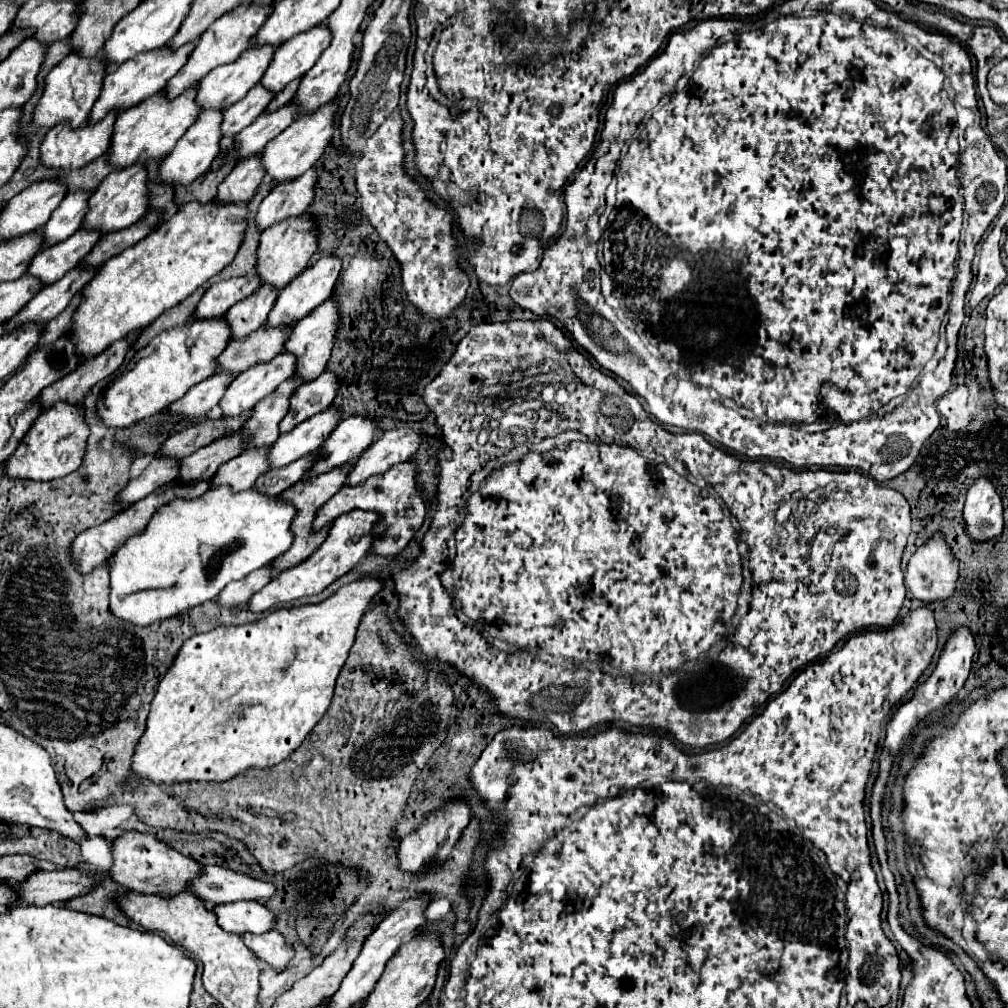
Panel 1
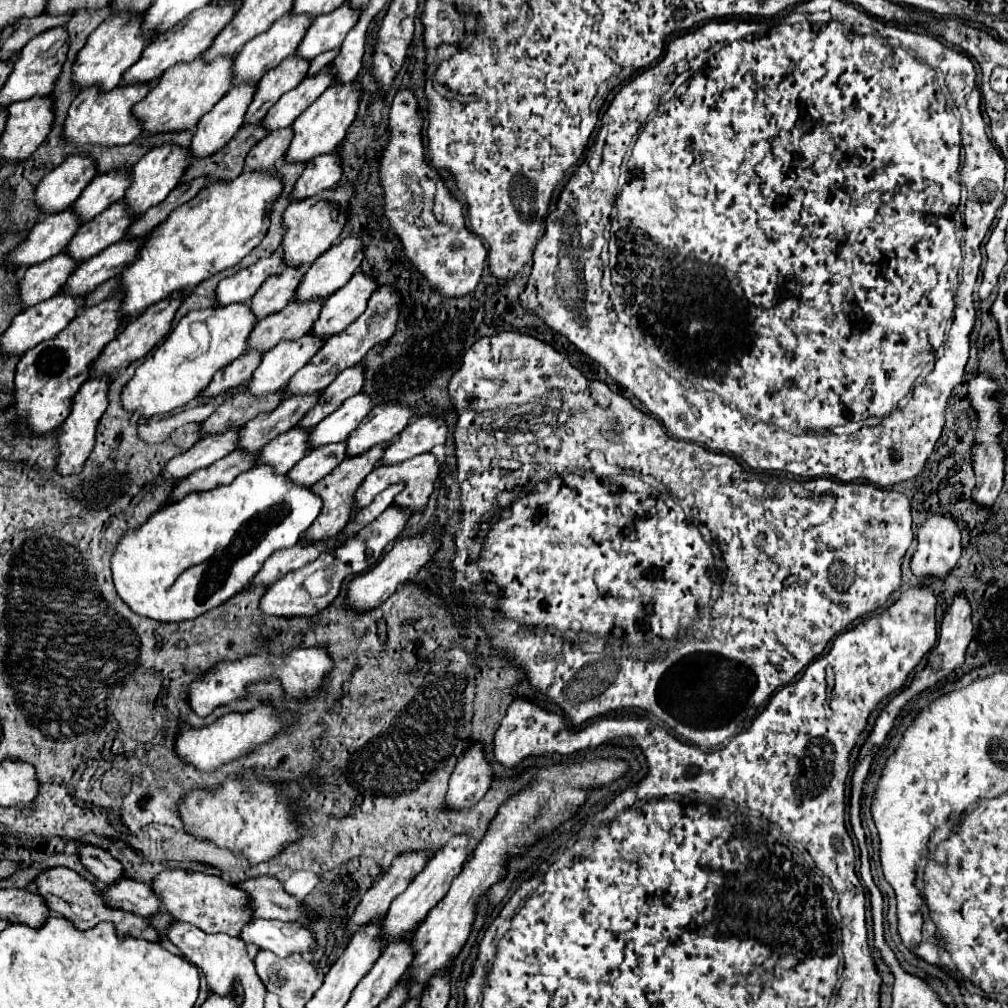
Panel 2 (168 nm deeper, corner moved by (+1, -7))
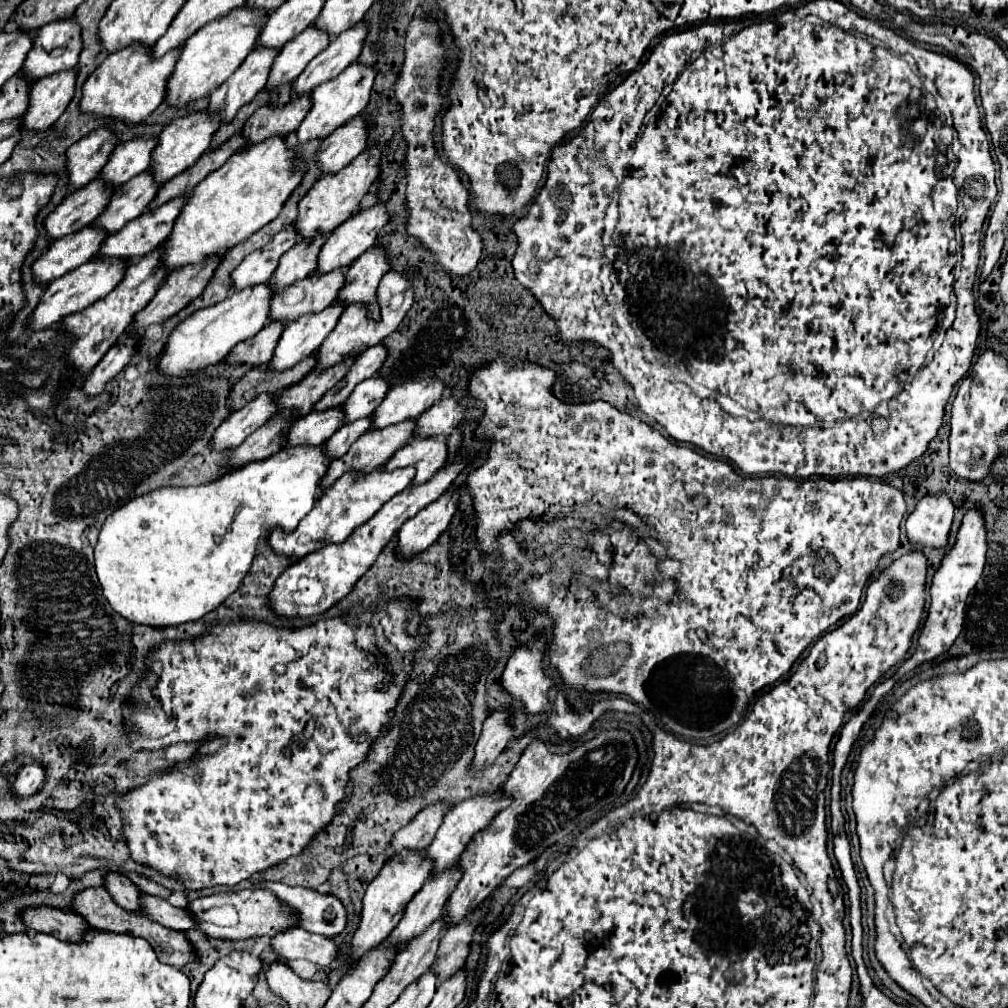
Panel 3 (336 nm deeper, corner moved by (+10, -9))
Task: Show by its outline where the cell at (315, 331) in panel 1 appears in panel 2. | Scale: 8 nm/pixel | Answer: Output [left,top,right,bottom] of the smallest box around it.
[313,272,377,338]

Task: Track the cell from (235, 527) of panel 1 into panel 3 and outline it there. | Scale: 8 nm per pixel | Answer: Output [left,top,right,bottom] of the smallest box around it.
[94,446,328,626]

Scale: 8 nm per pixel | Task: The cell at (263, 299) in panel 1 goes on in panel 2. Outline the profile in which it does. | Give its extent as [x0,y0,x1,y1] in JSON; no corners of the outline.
[251,266,303,320]

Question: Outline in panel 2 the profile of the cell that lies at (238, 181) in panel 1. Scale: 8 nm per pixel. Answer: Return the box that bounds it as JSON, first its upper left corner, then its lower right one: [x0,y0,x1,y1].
[245,126,291,170]

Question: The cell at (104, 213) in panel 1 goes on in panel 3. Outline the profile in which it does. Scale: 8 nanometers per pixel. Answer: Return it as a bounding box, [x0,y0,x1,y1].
[148,110,218,184]

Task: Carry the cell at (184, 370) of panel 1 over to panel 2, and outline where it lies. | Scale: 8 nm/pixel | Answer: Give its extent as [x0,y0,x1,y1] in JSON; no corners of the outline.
[123,302,257,418]

